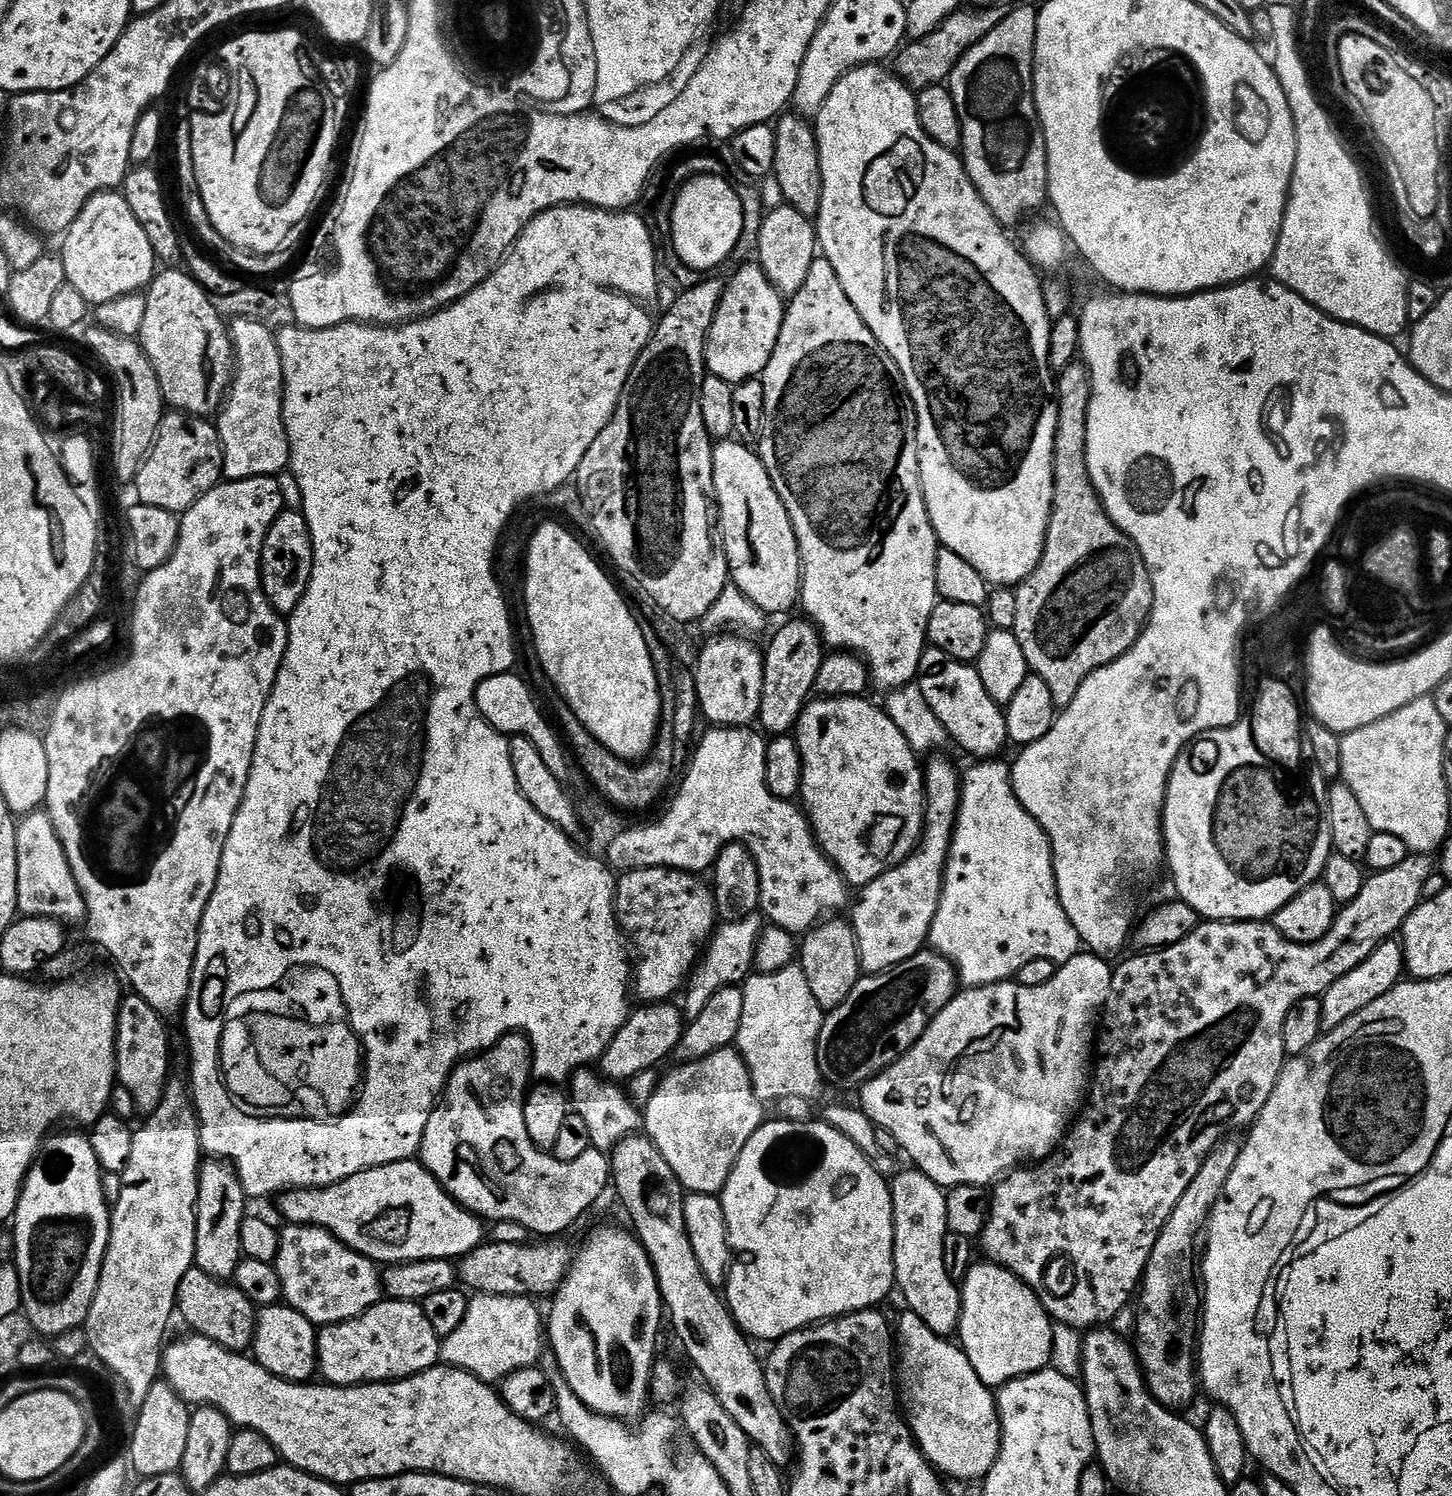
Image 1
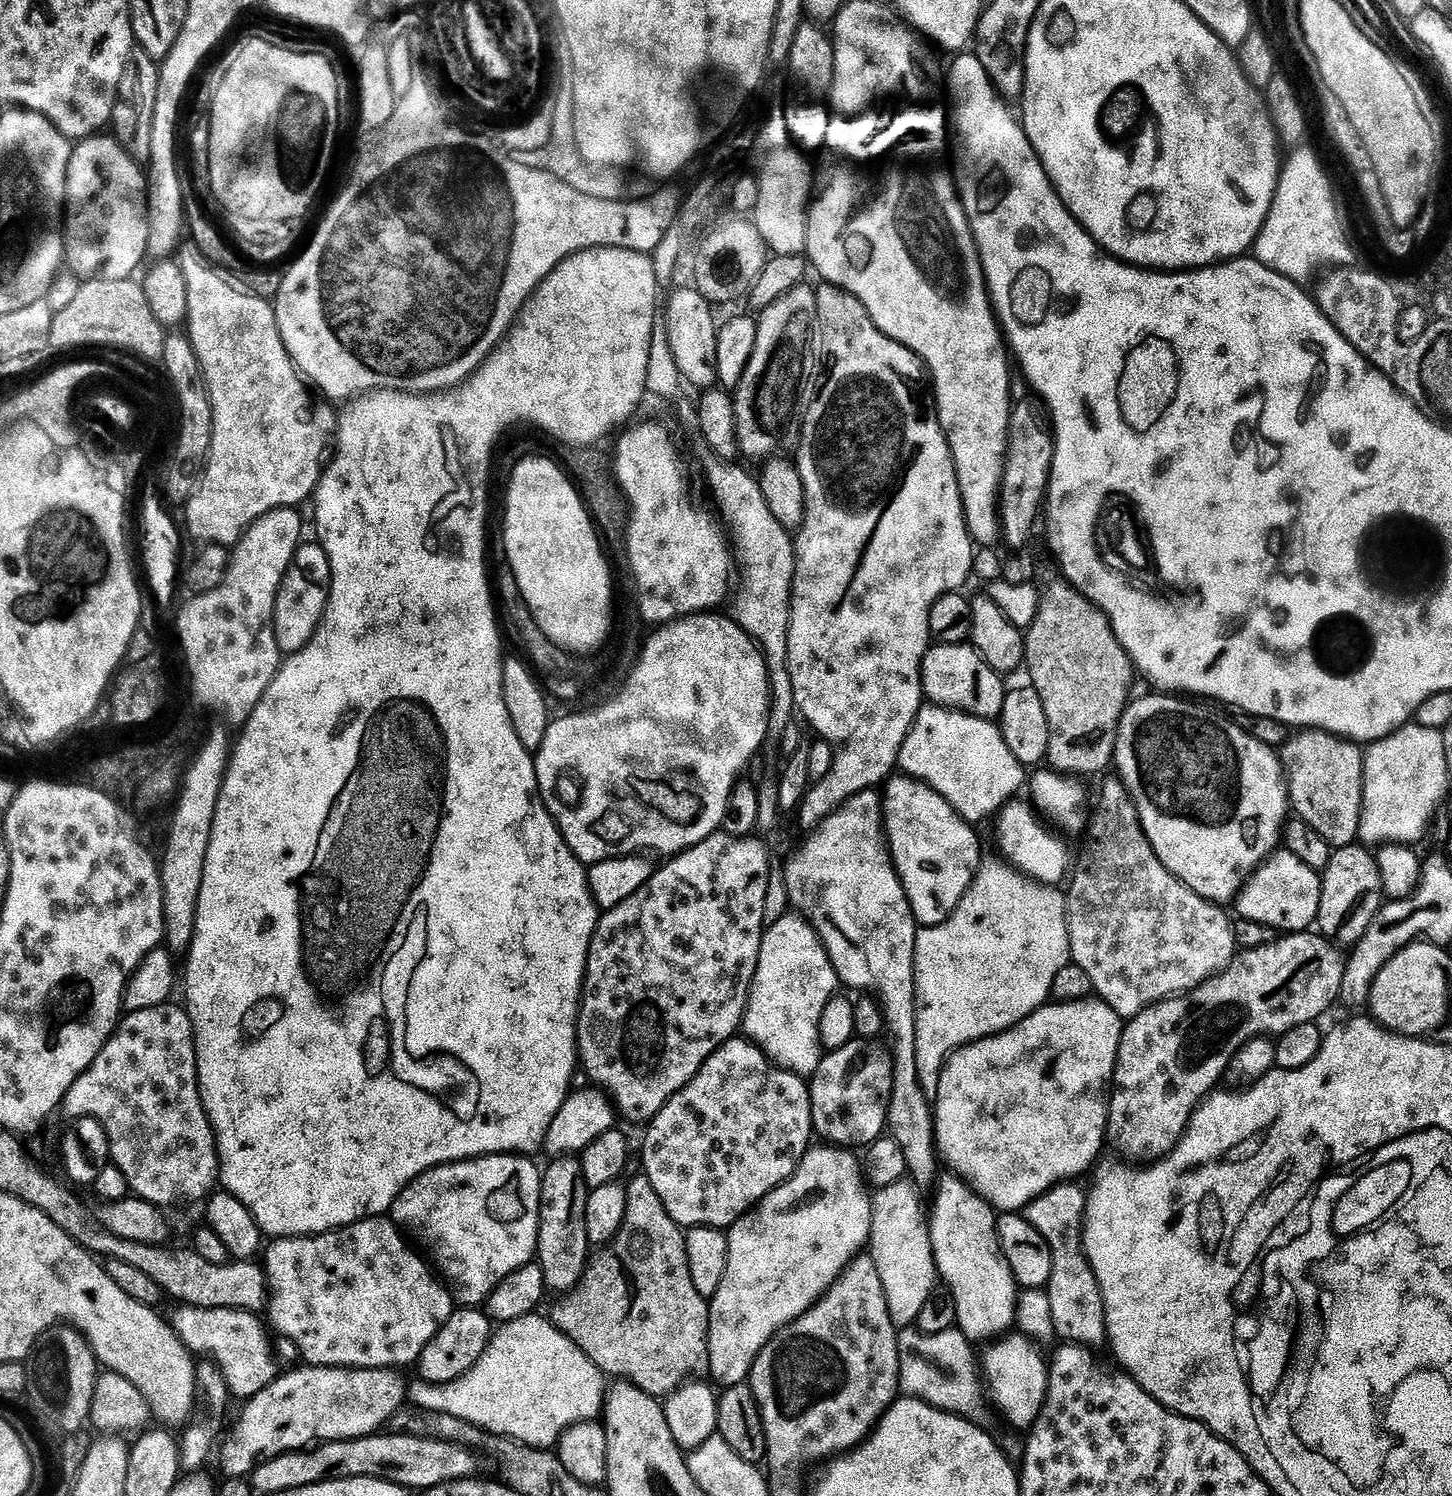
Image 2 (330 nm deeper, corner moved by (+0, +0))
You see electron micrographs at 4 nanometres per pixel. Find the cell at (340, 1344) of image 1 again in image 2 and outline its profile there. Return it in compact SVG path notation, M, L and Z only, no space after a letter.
M311 1366L301 1367L301 1372L288 1372L277 1375L276 1381L266 1390L262 1390L258 1395L253 1396L251 1400L243 1405L244 1413L240 1416L240 1421L236 1424L236 1436L229 1435L223 1441L222 1447L218 1452L218 1460L220 1456L220 1468L232 1480L240 1480L251 1477L252 1472L264 1460L269 1460L275 1456L281 1456L287 1452L299 1452L307 1449L309 1446L315 1445L317 1442L327 1442L329 1440L357 1440L363 1436L374 1436L381 1431L380 1428L389 1423L392 1415L399 1412L401 1408L405 1407L406 1397L408 1395L409 1385L404 1384L404 1380L399 1371L391 1370L389 1368L314 1368Z

